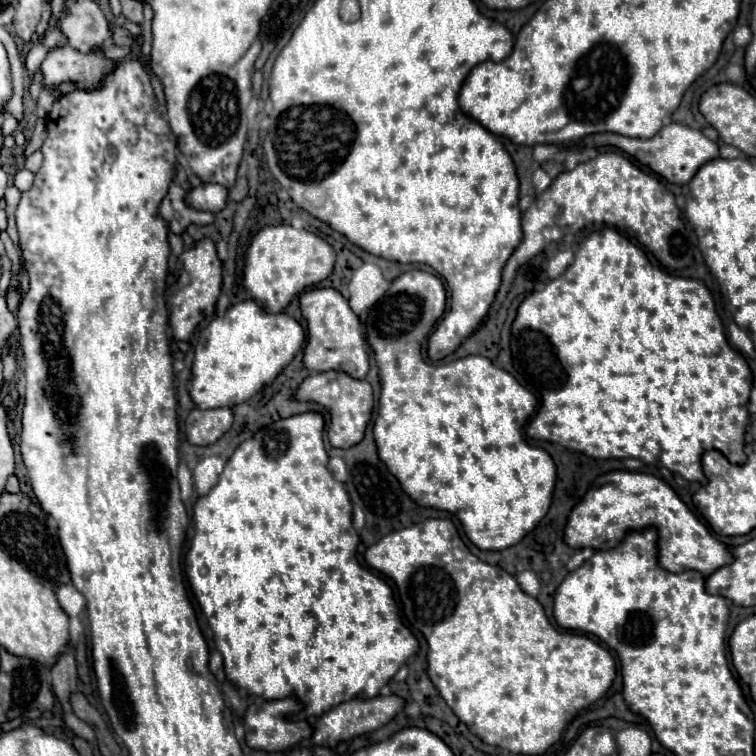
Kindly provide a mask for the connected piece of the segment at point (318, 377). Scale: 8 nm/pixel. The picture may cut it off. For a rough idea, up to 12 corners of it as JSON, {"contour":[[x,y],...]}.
{"contour":[[344,371],[312,373],[296,399],[330,409],[328,439],[364,439],[374,409],[368,381]]}

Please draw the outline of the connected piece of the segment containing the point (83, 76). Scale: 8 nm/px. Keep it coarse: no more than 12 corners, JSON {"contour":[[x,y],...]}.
{"contour":[[56,49],[40,65],[42,83],[100,85],[116,65],[102,53]]}

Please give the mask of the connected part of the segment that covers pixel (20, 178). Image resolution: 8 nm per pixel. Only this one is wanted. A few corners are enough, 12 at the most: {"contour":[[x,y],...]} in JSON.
{"contour":[[27,169],[14,176],[14,185],[21,191],[31,188],[35,175]]}

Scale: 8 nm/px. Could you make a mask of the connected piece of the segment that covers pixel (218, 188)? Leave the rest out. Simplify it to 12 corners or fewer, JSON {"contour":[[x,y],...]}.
{"contour":[[204,183],[186,195],[190,207],[222,211],[228,189],[218,183]]}

